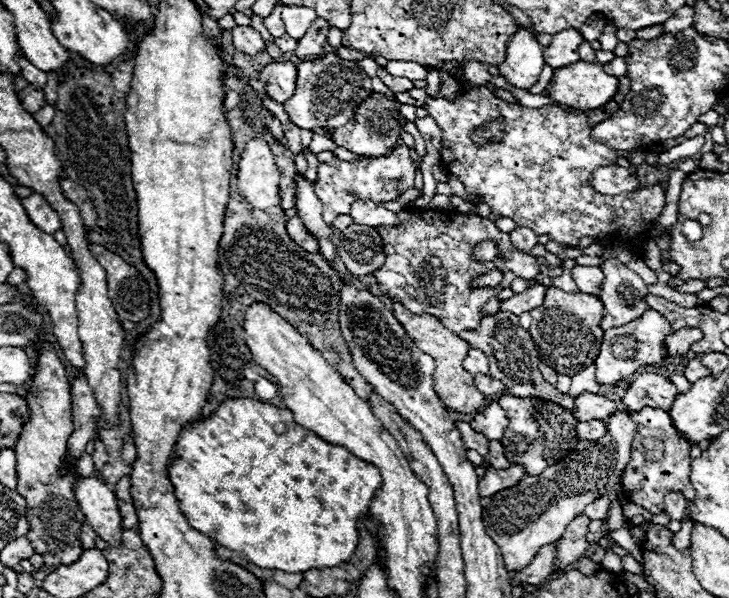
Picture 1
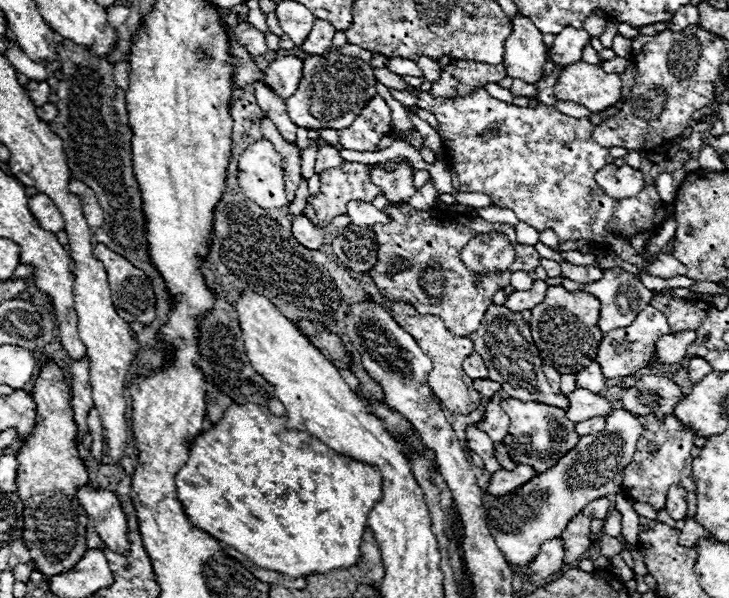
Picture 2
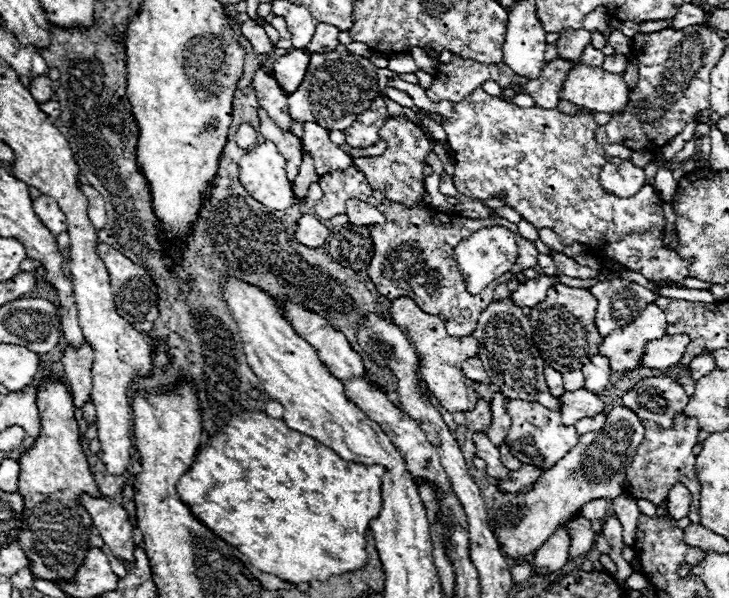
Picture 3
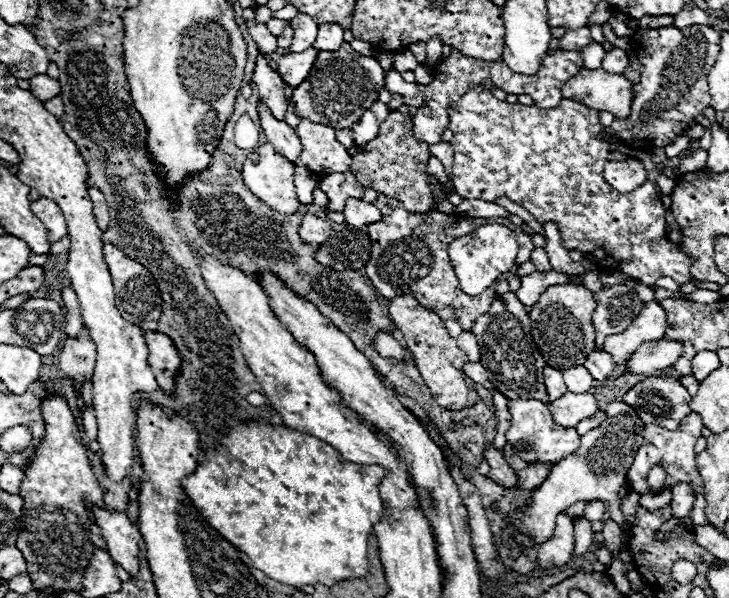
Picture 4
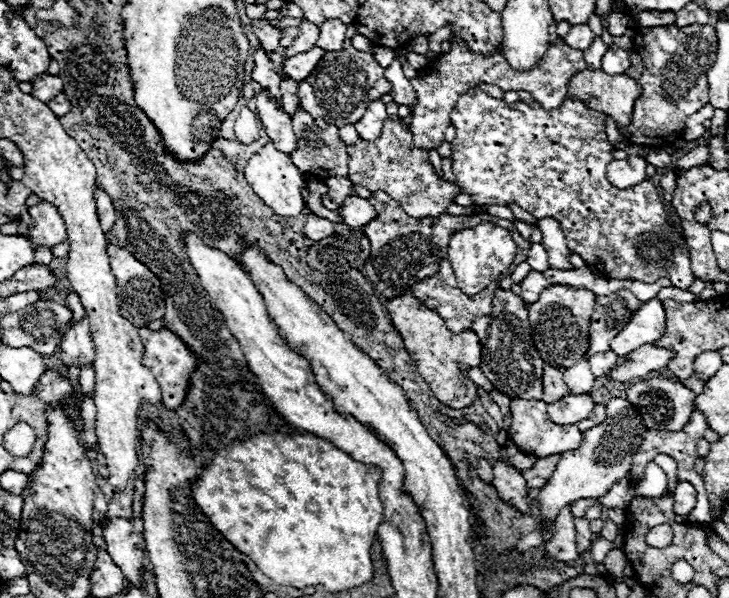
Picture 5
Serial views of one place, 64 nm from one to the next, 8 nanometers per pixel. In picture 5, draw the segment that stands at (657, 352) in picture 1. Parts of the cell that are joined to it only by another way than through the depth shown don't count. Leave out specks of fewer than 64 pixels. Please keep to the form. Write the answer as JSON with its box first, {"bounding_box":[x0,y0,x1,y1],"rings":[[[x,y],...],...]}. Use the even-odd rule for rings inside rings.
{"bounding_box":[610,298,666,356],"rings":[[[658,298],[642,302],[634,312],[632,320],[624,326],[624,330],[610,342],[610,348],[618,356],[628,356],[632,350],[656,342],[666,328],[666,312]]]}

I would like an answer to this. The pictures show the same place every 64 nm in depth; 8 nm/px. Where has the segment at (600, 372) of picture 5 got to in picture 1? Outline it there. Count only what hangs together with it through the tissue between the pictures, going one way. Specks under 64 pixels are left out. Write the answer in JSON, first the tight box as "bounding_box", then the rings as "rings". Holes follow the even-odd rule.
{"bounding_box":[570,364,600,396],"rings":[[[594,364],[584,368],[582,372],[578,372],[576,376],[572,376],[572,388],[570,388],[570,396],[578,396],[580,392],[600,392],[600,384],[596,382],[596,368]]]}

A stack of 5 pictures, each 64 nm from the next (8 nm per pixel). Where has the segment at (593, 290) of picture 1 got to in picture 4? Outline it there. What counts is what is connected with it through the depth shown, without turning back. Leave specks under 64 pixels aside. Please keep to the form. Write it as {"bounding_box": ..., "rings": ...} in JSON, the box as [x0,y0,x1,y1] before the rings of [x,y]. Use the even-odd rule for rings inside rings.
{"bounding_box":[542,222,584,274],"rings":[[[548,222],[548,224],[542,224],[544,226],[544,238],[546,238],[546,254],[548,254],[548,260],[552,264],[552,268],[556,272],[566,272],[566,274],[582,274],[584,272],[584,266],[578,264],[578,262],[572,262],[570,256],[568,256],[568,250],[562,246],[562,238],[560,238],[560,230],[556,224]]]}

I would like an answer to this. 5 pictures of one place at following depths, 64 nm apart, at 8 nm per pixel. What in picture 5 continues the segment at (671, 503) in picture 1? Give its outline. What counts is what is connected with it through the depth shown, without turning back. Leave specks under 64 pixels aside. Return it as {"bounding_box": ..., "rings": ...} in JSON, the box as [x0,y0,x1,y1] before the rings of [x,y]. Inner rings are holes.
{"bounding_box":[674,482,696,516],"rings":[[[678,482],[674,488],[674,512],[678,516],[690,514],[696,504],[696,490],[688,482]]]}

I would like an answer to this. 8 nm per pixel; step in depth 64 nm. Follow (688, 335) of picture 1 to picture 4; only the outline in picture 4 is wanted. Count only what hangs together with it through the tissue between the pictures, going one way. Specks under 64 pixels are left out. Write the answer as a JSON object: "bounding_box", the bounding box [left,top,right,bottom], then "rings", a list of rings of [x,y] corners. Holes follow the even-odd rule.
{"bounding_box":[624,342,682,374],"rings":[[[648,342],[636,350],[636,356],[630,358],[624,374],[650,374],[672,366],[682,354],[680,342]]]}

